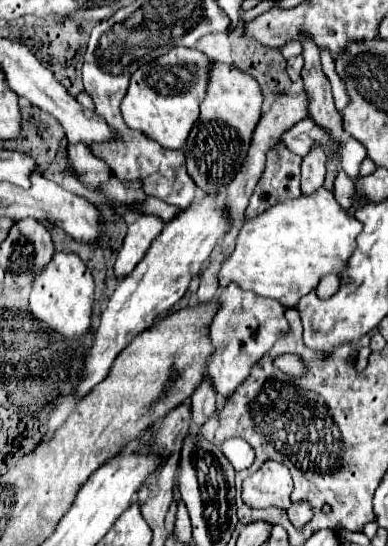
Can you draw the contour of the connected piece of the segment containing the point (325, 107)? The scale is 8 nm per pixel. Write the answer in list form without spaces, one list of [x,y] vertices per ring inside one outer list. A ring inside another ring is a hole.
[[[300,40],[300,44],[302,44],[302,56],[304,56],[302,82],[304,82],[304,90],[308,92],[308,100],[312,100],[312,104],[308,106],[310,116],[316,120],[316,124],[328,130],[332,140],[340,142],[342,116],[334,108],[330,82],[320,68],[320,52],[316,44],[312,44],[312,40]]]

